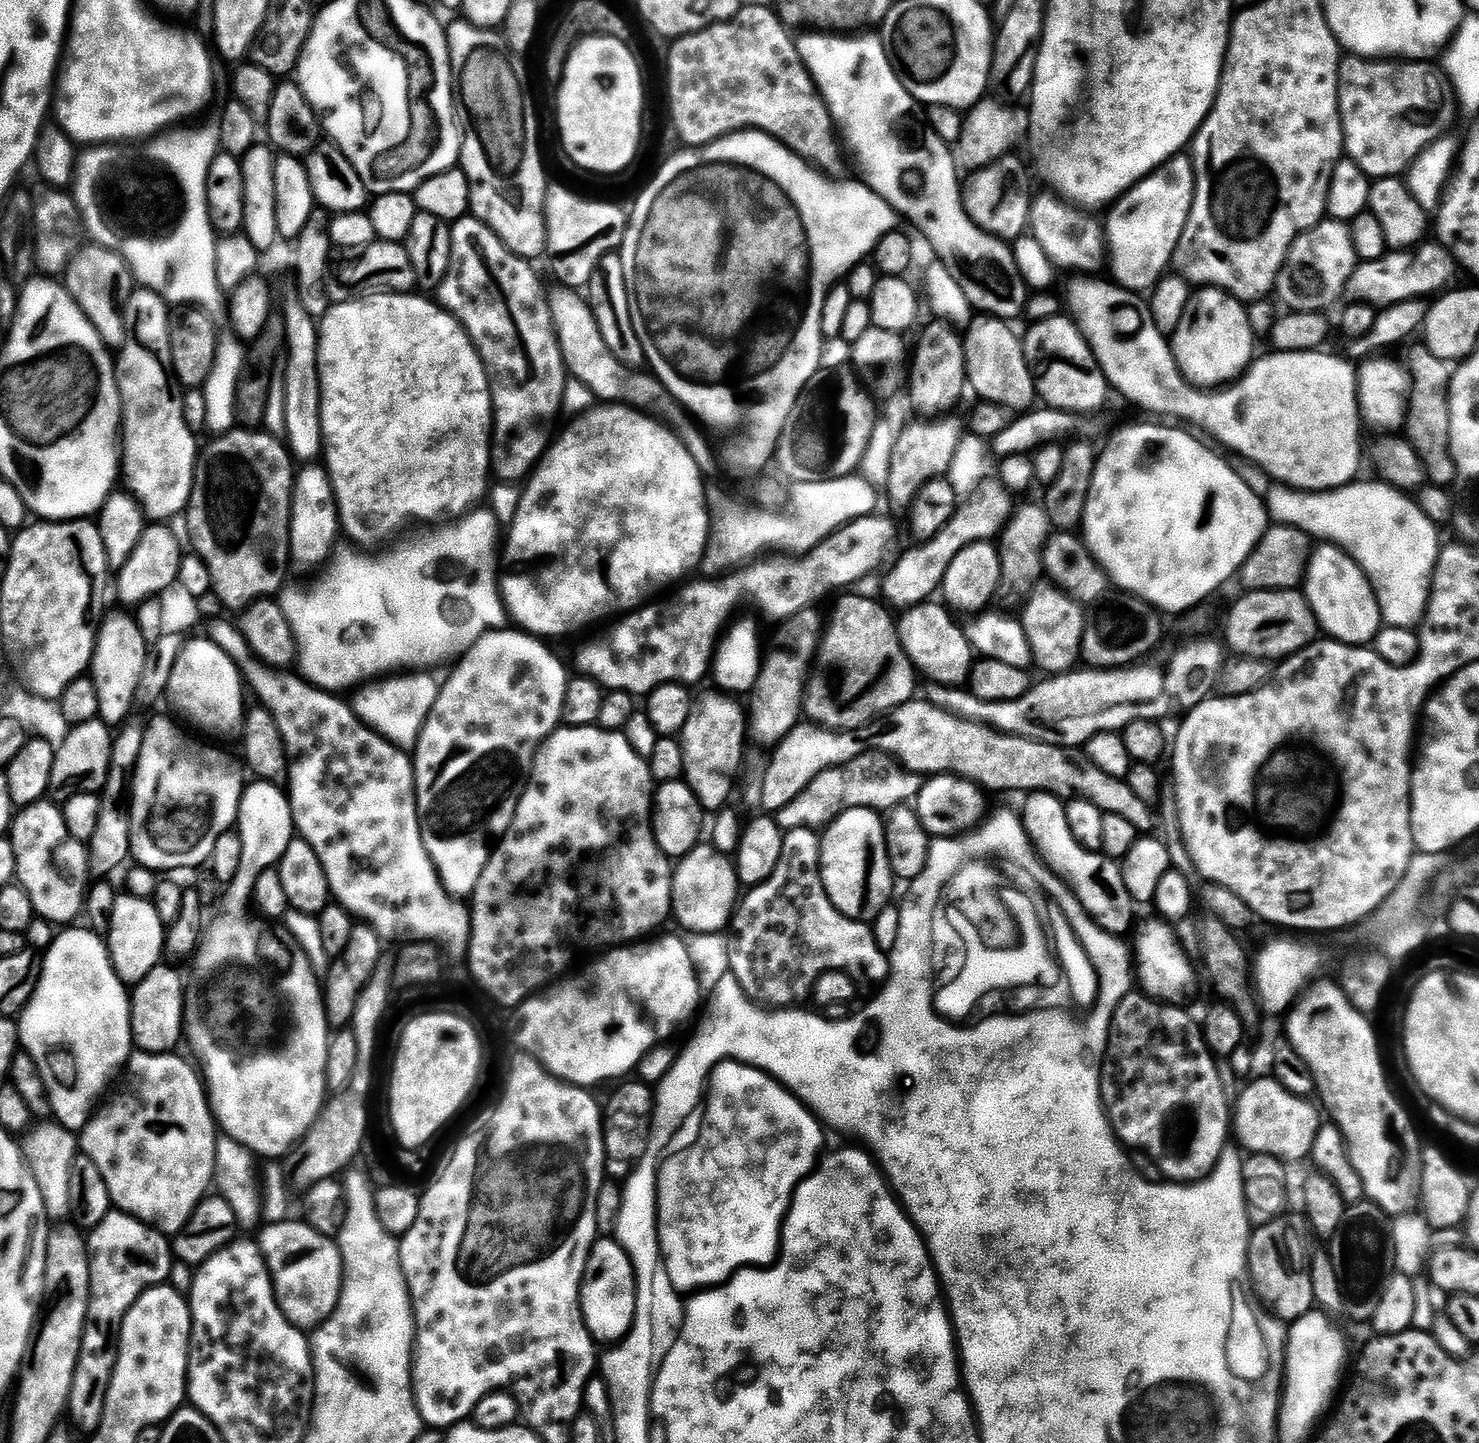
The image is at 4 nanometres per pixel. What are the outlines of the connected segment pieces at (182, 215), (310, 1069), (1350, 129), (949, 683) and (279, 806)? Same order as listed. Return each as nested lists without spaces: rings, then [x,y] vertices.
[[[215,127],[206,128],[202,132],[172,132],[159,135],[144,147],[144,157],[139,160],[132,152],[123,152],[120,146],[92,146],[79,153],[76,161],[76,178],[74,181],[74,195],[76,205],[84,219],[84,226],[89,237],[92,236],[97,245],[116,252],[125,260],[132,274],[135,283],[140,288],[149,288],[152,292],[158,292],[160,297],[168,301],[172,306],[199,306],[205,310],[212,310],[212,307],[219,302],[222,296],[222,289],[218,286],[216,277],[216,242],[218,233],[212,228],[208,203],[206,202],[206,174],[210,170],[210,162],[214,162],[216,153],[220,148],[220,134]]]
[[[220,916],[212,925],[208,928],[208,933],[204,936],[204,941],[200,944],[200,949],[196,952],[196,965],[192,968],[192,980],[190,976],[190,999],[186,1004],[186,1011],[184,1013],[184,1023],[186,1025],[186,1038],[192,1042],[192,1048],[196,1051],[196,1056],[200,1059],[200,1064],[204,1067],[204,1072],[202,1070],[202,1080],[206,1085],[206,1095],[208,1097],[208,1103],[212,1110],[212,1115],[219,1127],[227,1132],[227,1135],[231,1136],[232,1139],[239,1142],[244,1149],[248,1152],[255,1154],[257,1157],[260,1156],[272,1156],[268,1158],[278,1158],[274,1156],[284,1156],[287,1157],[289,1153],[293,1151],[294,1148],[299,1144],[303,1137],[311,1130],[312,1124],[316,1119],[319,1118],[320,1112],[323,1111],[324,1105],[326,1103],[326,1093],[328,1092],[327,1086],[327,1052],[328,1045],[330,1041],[330,1025],[328,1023],[328,1016],[324,1013],[324,998],[322,995],[322,988],[318,980],[314,980],[314,975],[316,975],[315,969],[312,964],[308,961],[308,956],[305,955],[303,950],[300,949],[300,943],[296,941],[295,938],[290,935],[287,930],[283,927],[277,926],[275,928],[272,922],[267,919],[259,918],[260,920],[247,920],[244,916]]]
[[[1345,55],[1340,62],[1340,121],[1344,127],[1344,151],[1365,175],[1376,180],[1400,178],[1434,141],[1449,131],[1458,113],[1458,101],[1445,73],[1432,62],[1373,62]]]
[[[925,602],[915,604],[913,608],[899,617],[900,641],[908,655],[908,661],[917,673],[920,672],[936,686],[959,689],[969,683],[974,663],[972,644],[967,640],[965,629],[944,610],[945,605]]]
[[[253,779],[245,787],[240,795],[240,815],[238,817],[238,831],[242,842],[242,862],[238,862],[238,874],[234,874],[231,884],[227,885],[226,896],[232,900],[244,901],[255,891],[256,880],[263,872],[275,869],[281,863],[286,854],[286,850],[294,843],[294,825],[292,822],[292,807],[288,801],[288,793],[279,783]]]

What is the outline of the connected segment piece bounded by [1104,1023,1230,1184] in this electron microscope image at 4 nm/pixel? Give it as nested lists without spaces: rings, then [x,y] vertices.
[[[1199,1023],[1192,1027],[1192,1046],[1178,1046],[1178,1062],[1164,1062],[1164,1072],[1156,1084],[1148,1088],[1136,1088],[1134,1098],[1110,1100],[1104,1103],[1104,1112],[1112,1123],[1112,1131],[1117,1140],[1125,1145],[1133,1144],[1141,1148],[1154,1163],[1160,1167],[1161,1177],[1172,1182],[1191,1184],[1203,1180],[1216,1169],[1220,1155],[1229,1147],[1230,1140],[1230,1096],[1224,1089],[1224,1080],[1220,1077],[1220,1065],[1207,1048]]]

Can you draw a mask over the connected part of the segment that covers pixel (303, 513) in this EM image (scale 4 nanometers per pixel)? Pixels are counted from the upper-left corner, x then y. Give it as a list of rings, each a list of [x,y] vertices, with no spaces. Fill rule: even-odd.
[[[306,466],[303,467],[306,469],[299,471],[296,486],[292,489],[292,521],[288,550],[291,563],[295,567],[297,564],[300,568],[319,569],[333,555],[332,547],[336,544],[336,535],[339,537],[342,529],[336,510],[336,499],[332,493],[332,484],[328,481],[328,469],[324,466],[312,467],[316,466]]]

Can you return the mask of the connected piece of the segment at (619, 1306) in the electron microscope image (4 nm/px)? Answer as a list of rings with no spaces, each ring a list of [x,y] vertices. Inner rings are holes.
[[[614,1238],[597,1239],[590,1250],[580,1287],[580,1309],[593,1340],[601,1345],[611,1346],[623,1340],[632,1329],[636,1313],[636,1275],[626,1250],[622,1250]]]

